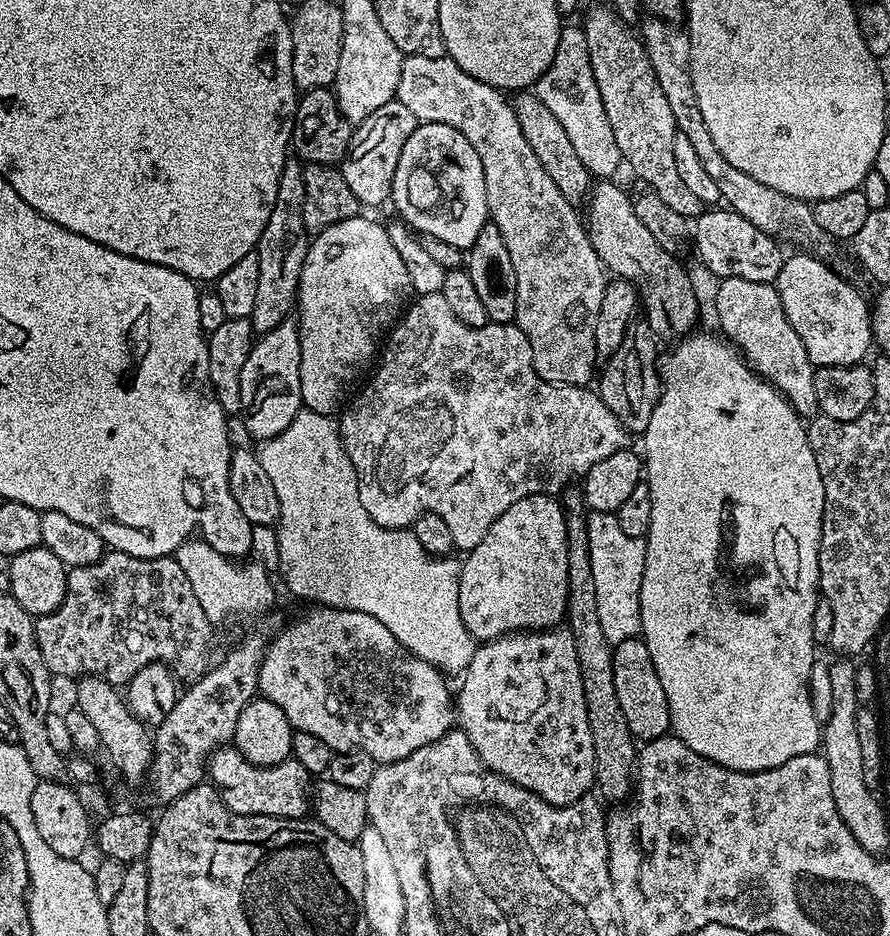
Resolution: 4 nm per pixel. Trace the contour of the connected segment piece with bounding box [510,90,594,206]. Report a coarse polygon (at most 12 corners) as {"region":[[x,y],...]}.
{"region":[[535,91],[510,103],[534,158],[572,205],[594,184]]}

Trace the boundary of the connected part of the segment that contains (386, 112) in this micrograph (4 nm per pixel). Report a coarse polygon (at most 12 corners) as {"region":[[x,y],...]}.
{"region":[[378,106],[338,167],[365,209],[392,194],[416,115]]}

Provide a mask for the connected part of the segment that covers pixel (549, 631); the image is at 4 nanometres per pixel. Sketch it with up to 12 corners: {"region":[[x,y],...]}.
{"region":[[566,626],[477,647],[454,696],[489,772],[573,804],[596,783]]}

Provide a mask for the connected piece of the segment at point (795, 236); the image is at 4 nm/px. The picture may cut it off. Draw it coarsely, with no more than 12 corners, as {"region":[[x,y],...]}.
{"region":[[645,15],[638,35],[676,127],[721,201],[774,237],[827,257],[805,201],[718,154],[694,94],[687,31]]}

